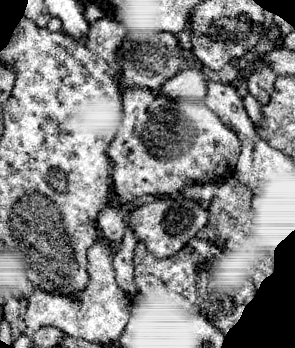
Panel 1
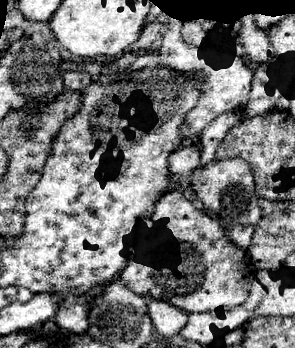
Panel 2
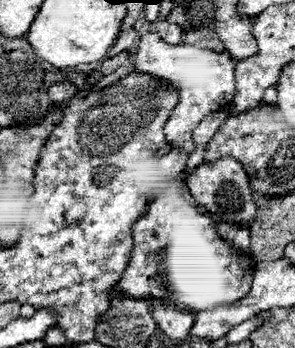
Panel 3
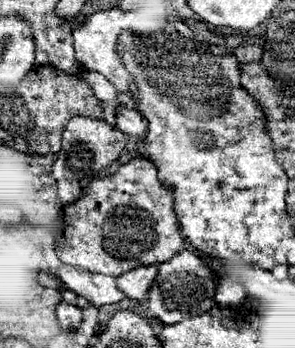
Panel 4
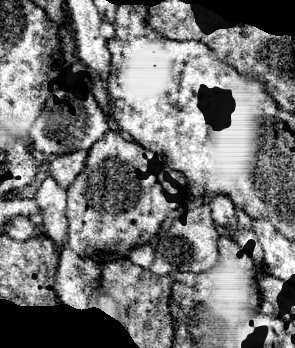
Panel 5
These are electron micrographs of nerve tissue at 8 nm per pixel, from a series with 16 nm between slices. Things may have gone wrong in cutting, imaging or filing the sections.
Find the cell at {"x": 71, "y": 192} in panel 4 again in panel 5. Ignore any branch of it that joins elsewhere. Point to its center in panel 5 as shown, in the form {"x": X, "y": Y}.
{"x": 142, "y": 256}

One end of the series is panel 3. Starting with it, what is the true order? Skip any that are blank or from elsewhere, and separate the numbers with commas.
3, 1, 2, 4, 5

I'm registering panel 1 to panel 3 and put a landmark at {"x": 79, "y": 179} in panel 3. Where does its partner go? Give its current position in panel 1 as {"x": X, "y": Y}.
{"x": 37, "y": 164}

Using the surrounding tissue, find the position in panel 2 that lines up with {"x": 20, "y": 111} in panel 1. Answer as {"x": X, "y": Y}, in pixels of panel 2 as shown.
{"x": 43, "y": 204}

